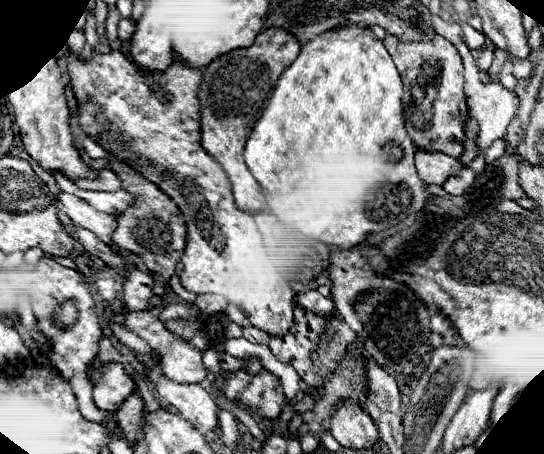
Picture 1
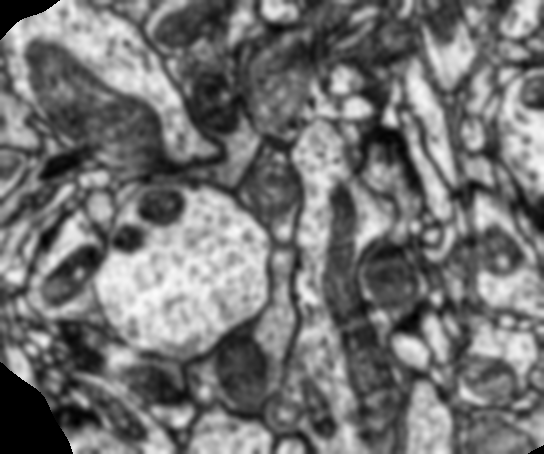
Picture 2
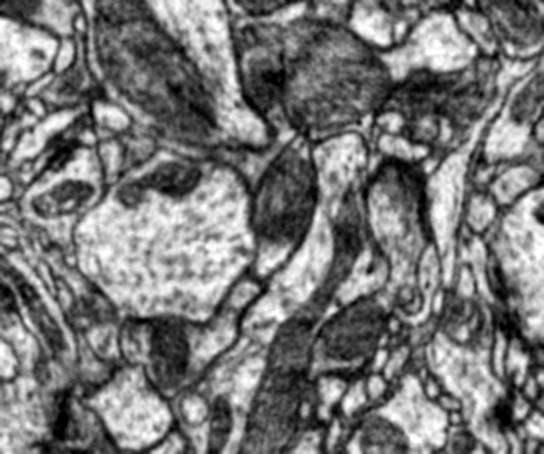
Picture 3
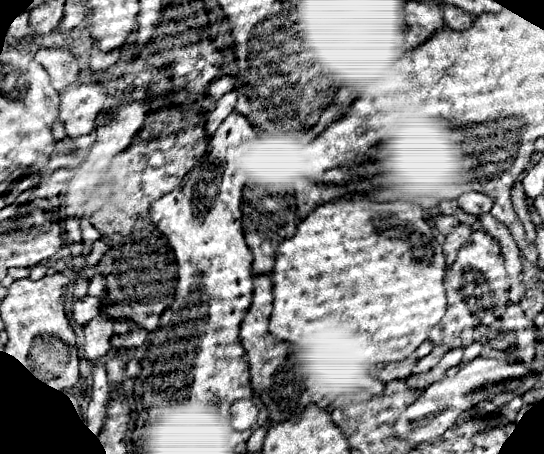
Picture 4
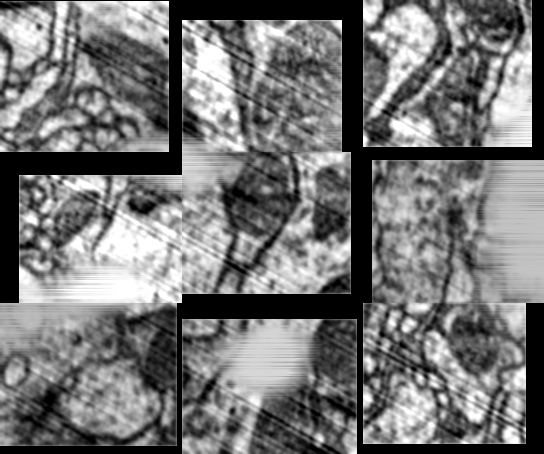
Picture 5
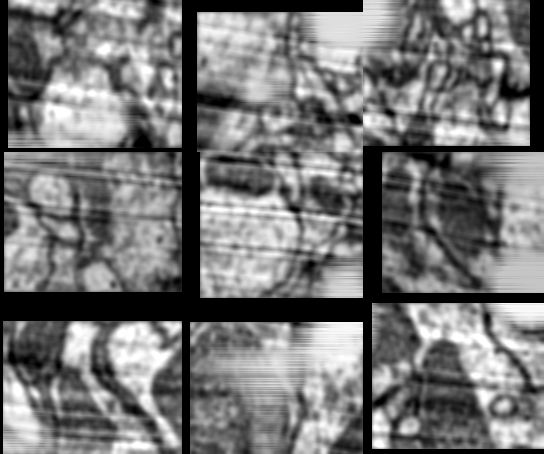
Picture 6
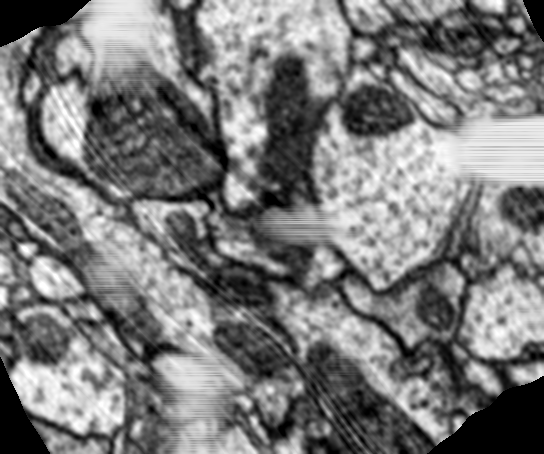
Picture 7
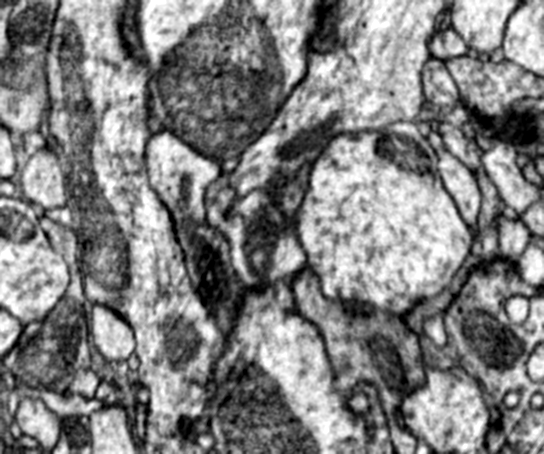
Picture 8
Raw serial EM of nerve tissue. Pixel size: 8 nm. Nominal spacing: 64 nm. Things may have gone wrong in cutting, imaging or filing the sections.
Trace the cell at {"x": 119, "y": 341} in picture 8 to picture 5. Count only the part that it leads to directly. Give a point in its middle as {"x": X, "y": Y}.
{"x": 458, "y": 293}

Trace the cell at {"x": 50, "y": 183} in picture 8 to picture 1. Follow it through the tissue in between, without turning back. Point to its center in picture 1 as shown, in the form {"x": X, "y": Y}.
{"x": 113, "y": 389}

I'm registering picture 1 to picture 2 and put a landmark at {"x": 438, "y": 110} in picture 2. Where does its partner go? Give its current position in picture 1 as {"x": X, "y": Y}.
{"x": 167, "y": 395}

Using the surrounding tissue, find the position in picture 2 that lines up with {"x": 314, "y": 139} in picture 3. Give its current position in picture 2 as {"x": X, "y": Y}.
{"x": 283, "y": 143}

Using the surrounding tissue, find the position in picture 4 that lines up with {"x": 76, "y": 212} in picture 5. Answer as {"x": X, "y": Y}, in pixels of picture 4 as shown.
{"x": 478, "y": 289}

